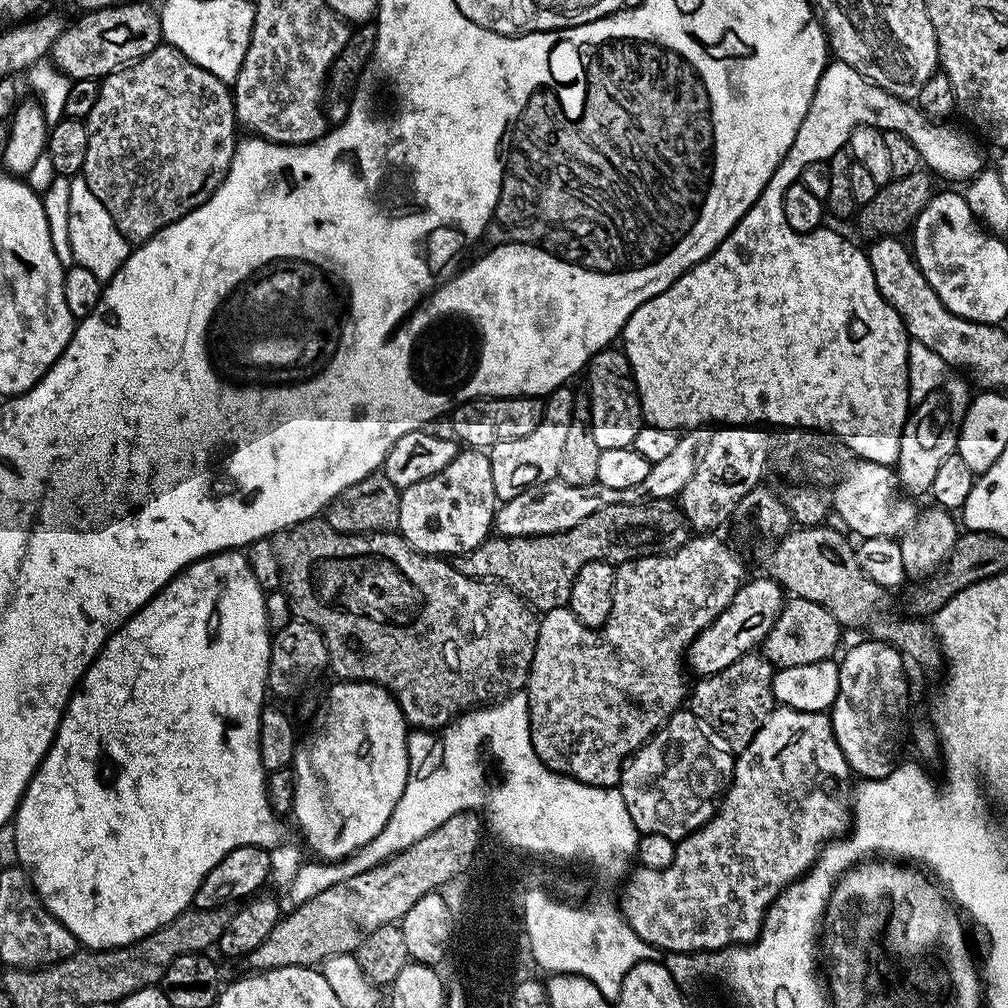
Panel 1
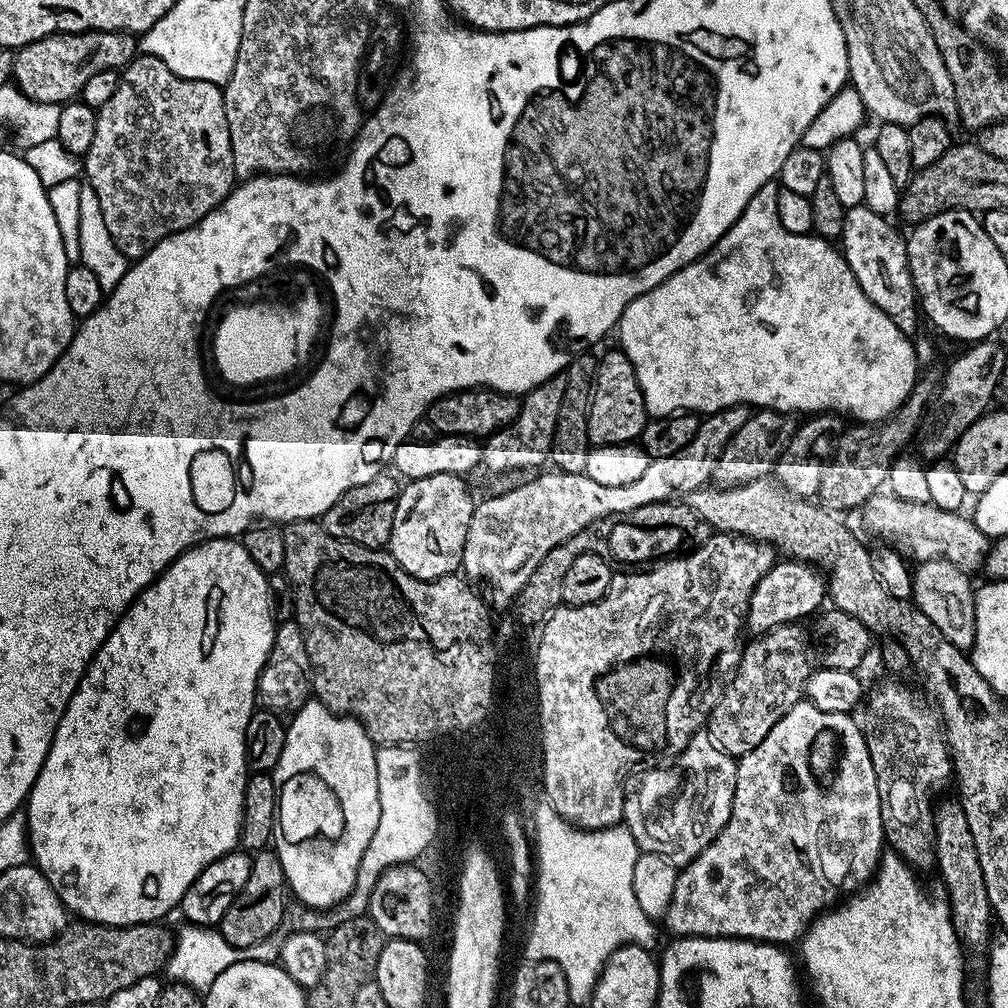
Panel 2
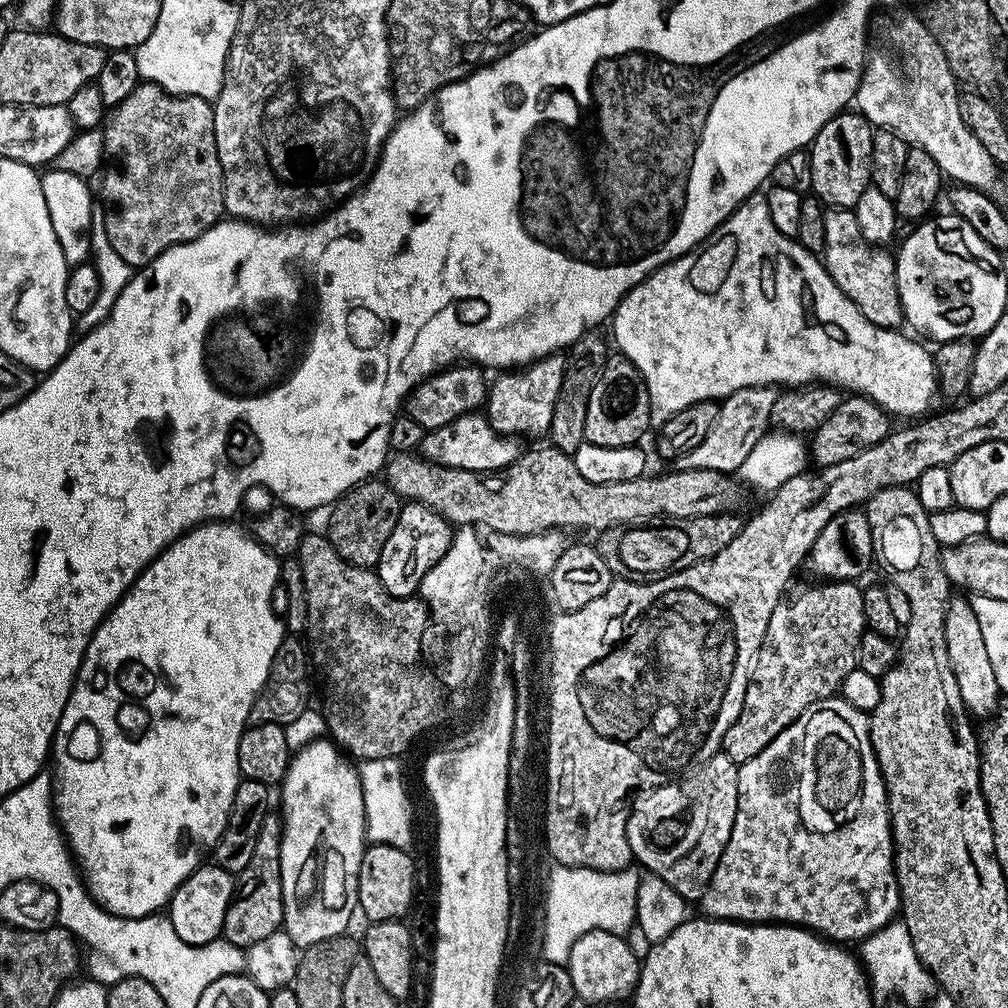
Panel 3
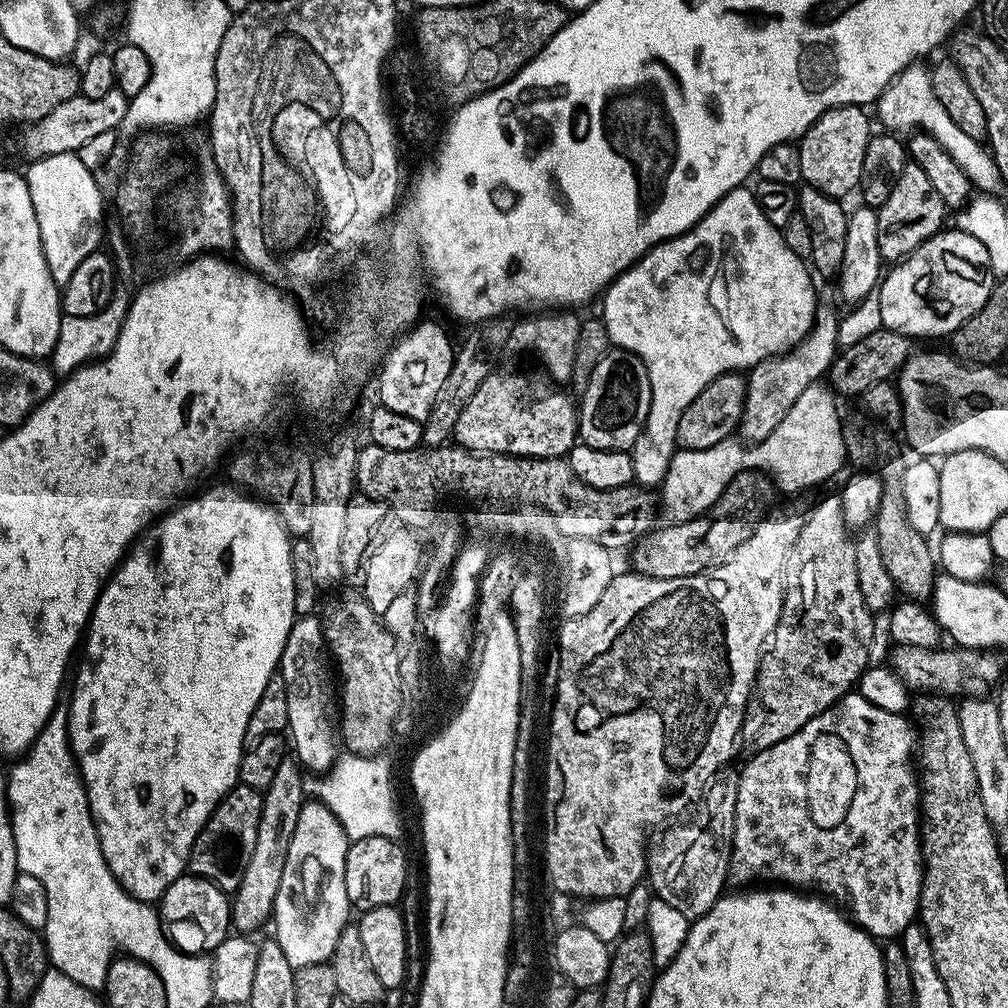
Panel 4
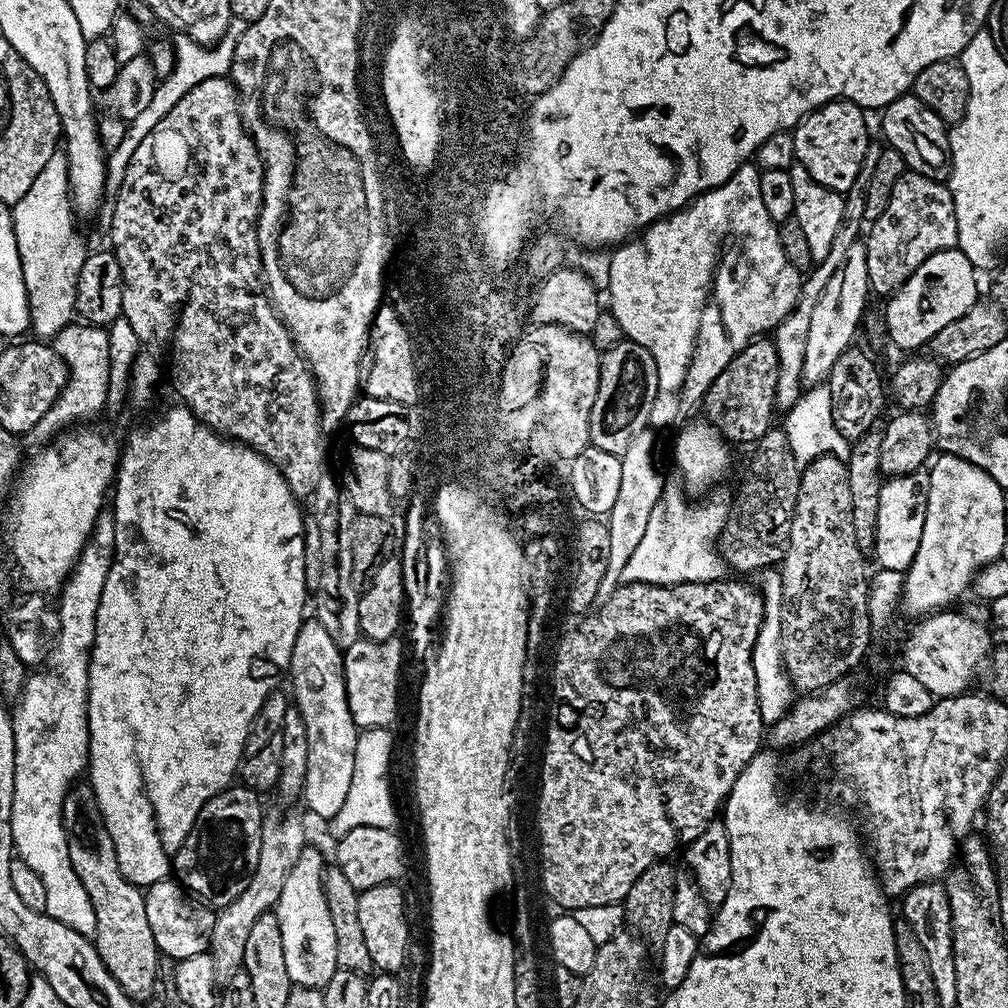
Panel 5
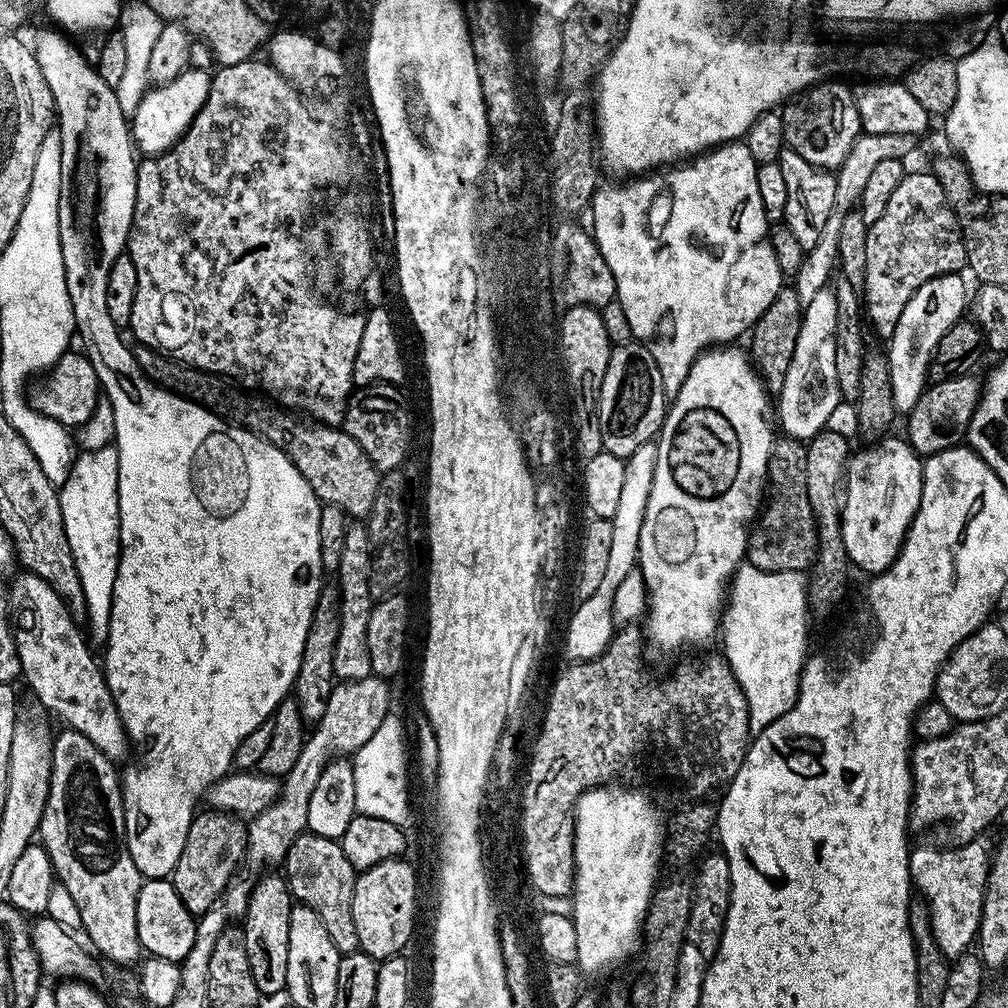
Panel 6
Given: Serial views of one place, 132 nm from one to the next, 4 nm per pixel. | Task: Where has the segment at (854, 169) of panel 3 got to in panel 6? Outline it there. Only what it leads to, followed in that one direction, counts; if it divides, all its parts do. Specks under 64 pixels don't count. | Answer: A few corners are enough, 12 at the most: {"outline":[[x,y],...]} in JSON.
{"outline":[[839,79],[782,108],[784,142],[835,170],[862,134],[856,96]]}

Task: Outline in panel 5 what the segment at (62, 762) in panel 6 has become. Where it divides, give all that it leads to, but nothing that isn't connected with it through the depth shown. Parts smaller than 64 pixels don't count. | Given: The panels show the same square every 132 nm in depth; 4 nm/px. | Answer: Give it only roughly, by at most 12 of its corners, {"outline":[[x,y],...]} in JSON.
{"outline":[[92,785],[64,799],[70,862],[94,943],[131,1000],[157,991],[162,953],[144,892],[121,874]]}

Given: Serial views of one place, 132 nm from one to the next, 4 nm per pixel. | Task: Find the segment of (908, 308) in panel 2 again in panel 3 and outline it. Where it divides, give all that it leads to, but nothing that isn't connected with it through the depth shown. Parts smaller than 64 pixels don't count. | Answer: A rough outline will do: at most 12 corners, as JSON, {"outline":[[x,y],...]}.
{"outline":[[853,209],[825,211],[824,269],[874,322],[899,329],[895,255]]}

